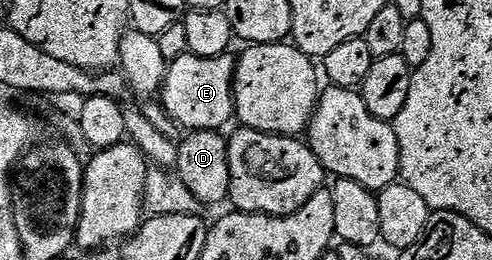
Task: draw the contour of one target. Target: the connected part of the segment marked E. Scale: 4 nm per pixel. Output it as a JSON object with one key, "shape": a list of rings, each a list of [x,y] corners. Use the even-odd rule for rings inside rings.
{"shape":[[[232,54],[202,58],[180,56],[171,61],[164,79],[164,87],[158,93],[159,103],[176,126],[194,132],[214,132],[223,124],[233,123],[236,103],[232,93],[232,76],[236,72],[237,57]]]}

